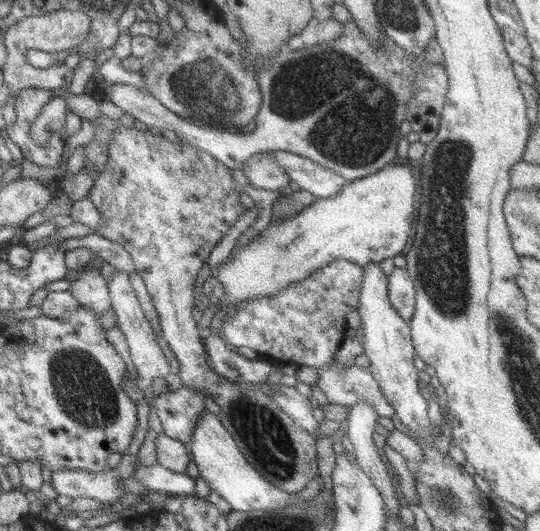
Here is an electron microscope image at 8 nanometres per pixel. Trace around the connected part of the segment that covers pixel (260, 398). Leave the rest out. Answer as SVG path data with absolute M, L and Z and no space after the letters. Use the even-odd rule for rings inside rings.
M350 20L346 23L342 23L342 33L340 37L336 37L334 42L330 41L324 44L316 44L312 46L305 46L299 49L288 49L286 46L280 49L272 59L264 59L264 65L260 67L258 71L258 78L256 78L257 85L260 91L260 96L262 100L258 108L258 112L255 114L254 119L254 129L250 133L243 133L240 130L228 129L226 127L218 128L218 126L198 126L198 124L192 124L192 122L180 118L177 114L166 110L156 98L152 98L145 90L136 90L132 86L124 86L123 84L106 85L105 88L99 91L99 93L104 94L103 100L106 102L112 102L114 106L118 106L124 114L132 116L134 119L139 120L142 124L145 124L147 128L152 128L162 132L162 129L172 130L174 134L180 139L180 143L169 142L166 137L160 137L154 135L153 133L142 132L134 127L116 127L110 141L108 141L108 159L106 159L106 165L100 173L93 177L92 187L89 188L87 193L87 200L94 206L94 209L98 212L100 216L100 223L95 230L95 235L106 238L116 244L120 244L124 251L129 255L130 261L132 262L132 267L134 271L144 283L147 294L150 297L150 302L156 310L158 323L160 323L160 330L162 331L162 339L166 341L168 348L174 354L178 364L179 370L177 375L180 378L180 382L185 387L192 387L195 391L204 394L206 397L210 397L219 406L219 421L222 426L231 434L234 439L235 445L238 450L242 453L242 456L246 459L246 462L252 466L263 478L264 480L271 482L272 486L283 490L284 492L296 494L299 490L304 488L310 480L315 480L317 477L317 463L315 455L315 437L306 432L304 428L300 428L298 424L292 422L291 418L288 418L276 404L274 399L270 398L266 394L262 394L260 390L251 390L250 387L245 387L244 385L234 384L226 378L222 378L220 374L214 374L214 370L210 370L208 362L206 362L206 356L204 352L204 346L200 342L201 337L204 336L197 328L194 323L194 318L192 317L194 312L192 312L192 304L194 300L194 279L196 279L198 272L202 268L202 263L209 256L212 248L218 244L222 239L222 236L228 231L230 226L234 225L236 220L245 212L245 209L240 205L239 202L239 185L232 179L228 169L232 168L238 170L243 164L244 160L250 158L252 155L260 154L261 152L276 152L278 150L289 152L307 159L312 160L320 164L326 169L336 171L336 174L340 175L345 183L354 181L357 178L362 178L368 176L369 174L374 174L374 172L380 170L386 165L398 161L396 155L396 144L400 138L400 133L398 132L398 127L402 120L404 119L404 110L406 110L406 104L408 99L410 99L410 94L412 94L412 74L416 70L418 64L426 62L428 66L430 64L441 64L442 53L440 47L434 39L430 39L428 46L424 47L424 52L420 55L412 55L404 49L396 46L386 35L382 35L380 39L380 45L372 43L370 39L366 38L366 35L358 29L358 25Z

